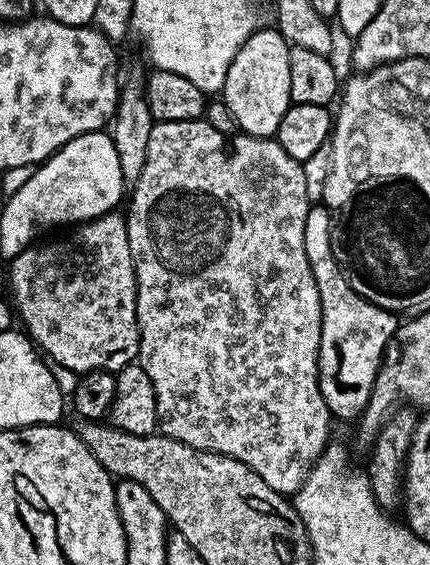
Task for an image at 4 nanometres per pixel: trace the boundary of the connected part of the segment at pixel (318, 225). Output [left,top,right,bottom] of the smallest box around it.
[306,206,398,421]

